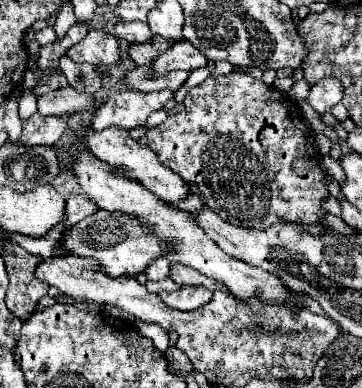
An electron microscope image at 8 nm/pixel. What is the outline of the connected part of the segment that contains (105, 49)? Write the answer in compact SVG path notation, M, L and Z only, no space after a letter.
M89 30L89 34L67 50L73 62L91 64L115 64L119 60L119 42L111 32Z

